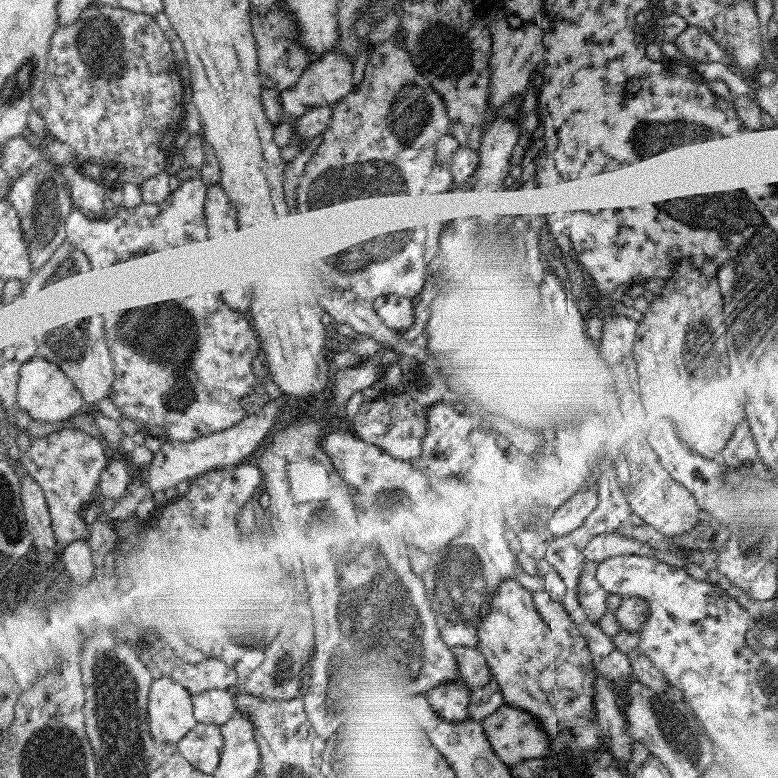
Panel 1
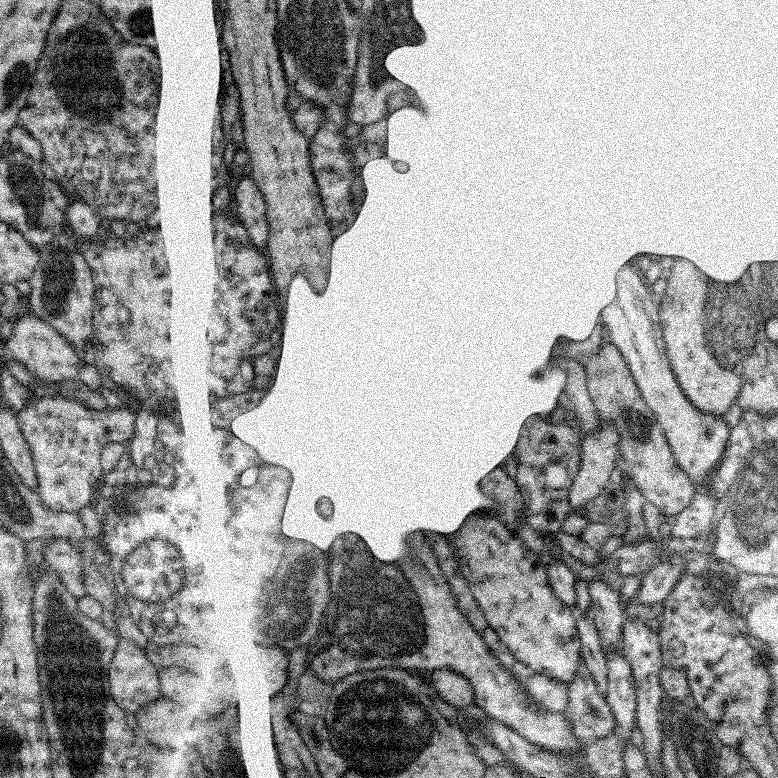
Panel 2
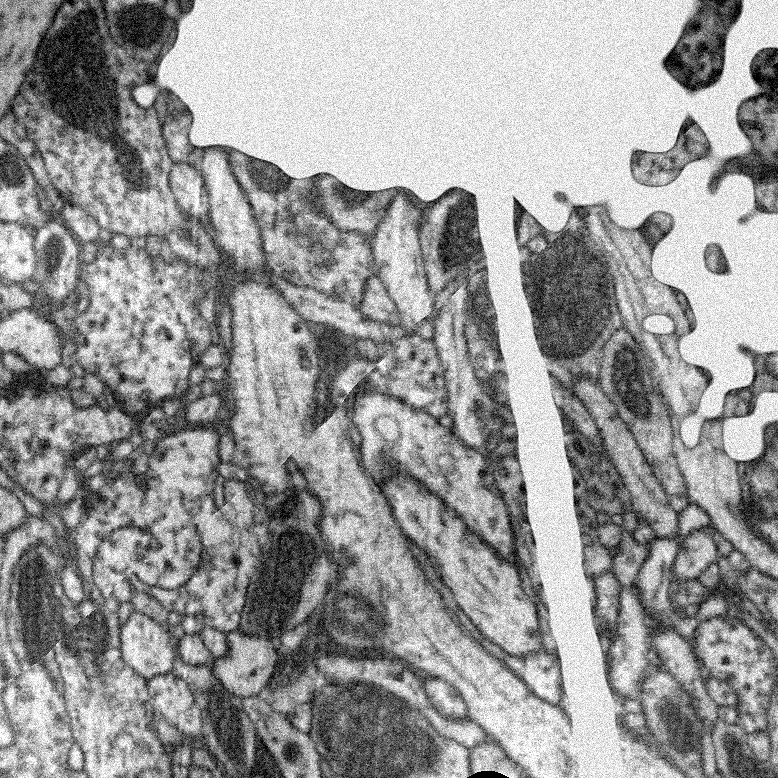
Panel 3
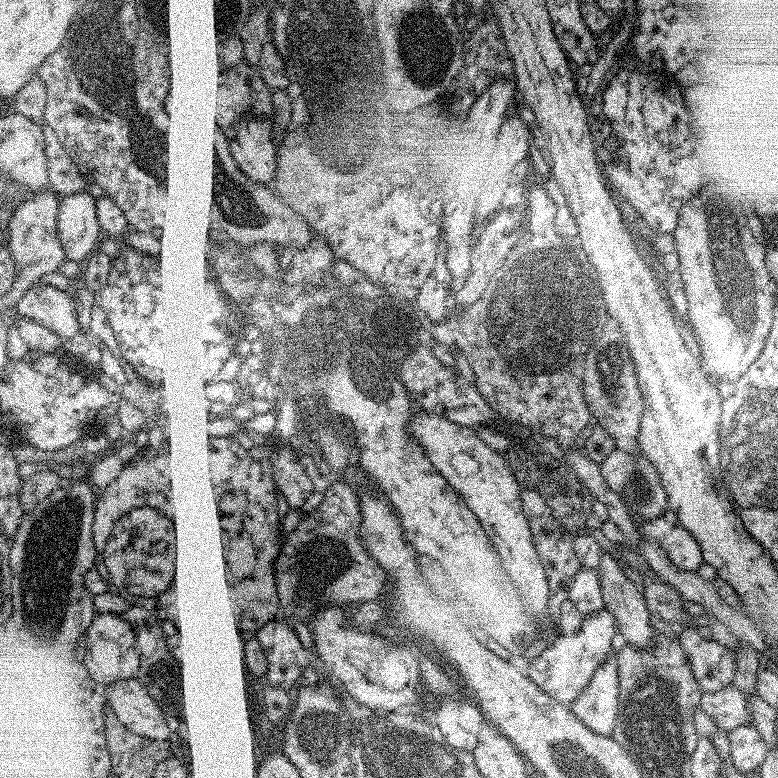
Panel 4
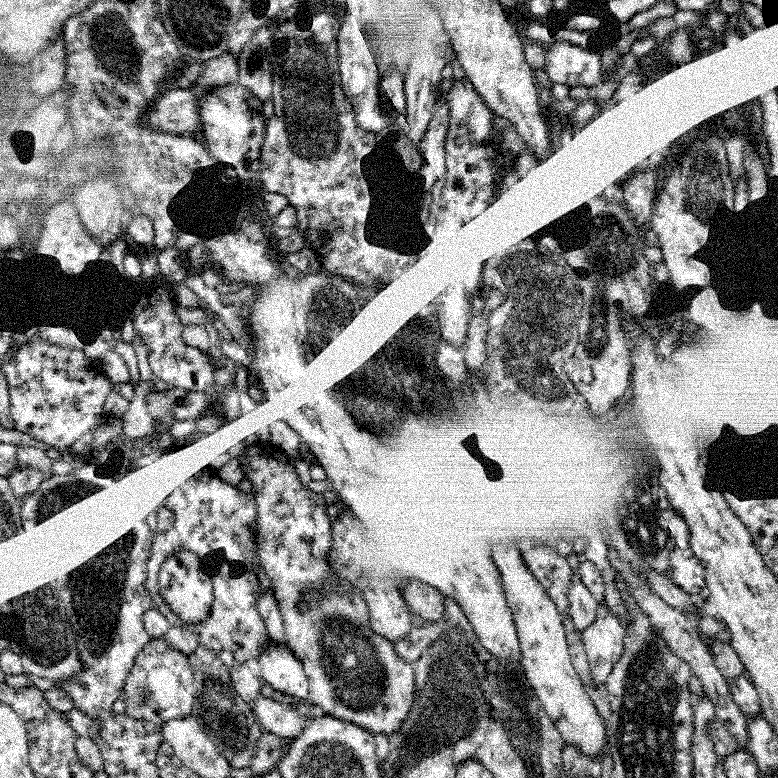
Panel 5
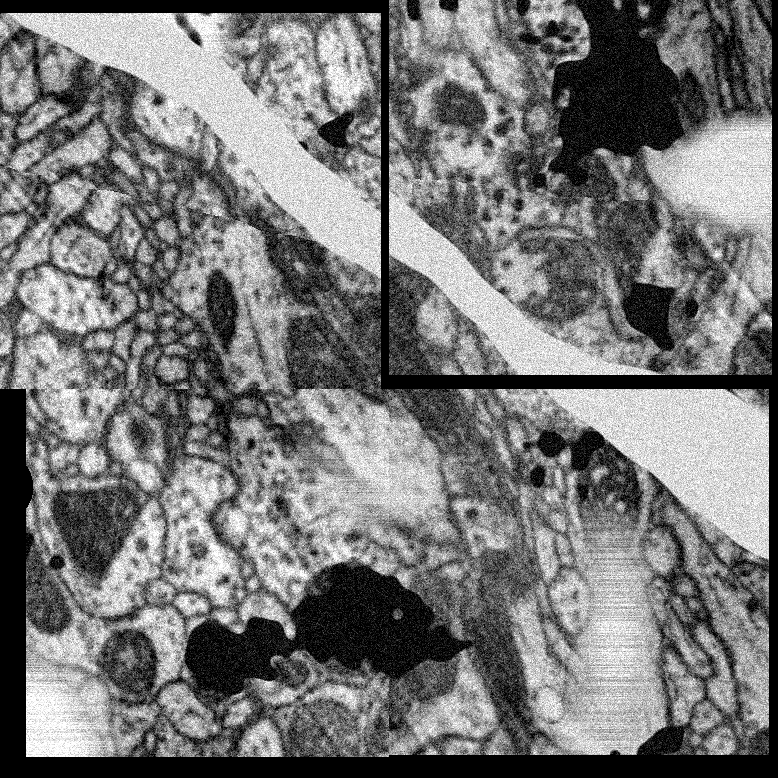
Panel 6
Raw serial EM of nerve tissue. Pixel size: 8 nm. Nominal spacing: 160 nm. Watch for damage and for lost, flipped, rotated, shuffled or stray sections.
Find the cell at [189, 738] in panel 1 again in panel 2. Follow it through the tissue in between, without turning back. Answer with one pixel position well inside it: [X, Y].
[168, 723]

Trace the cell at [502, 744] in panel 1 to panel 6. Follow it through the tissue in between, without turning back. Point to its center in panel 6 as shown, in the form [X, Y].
[570, 598]

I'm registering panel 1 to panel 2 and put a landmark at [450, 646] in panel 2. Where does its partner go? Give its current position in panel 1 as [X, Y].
[447, 675]

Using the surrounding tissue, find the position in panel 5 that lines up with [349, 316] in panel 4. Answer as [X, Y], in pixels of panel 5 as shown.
[330, 319]

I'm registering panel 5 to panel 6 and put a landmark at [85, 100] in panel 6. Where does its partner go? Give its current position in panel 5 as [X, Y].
[126, 66]

